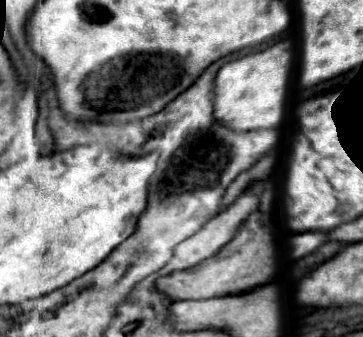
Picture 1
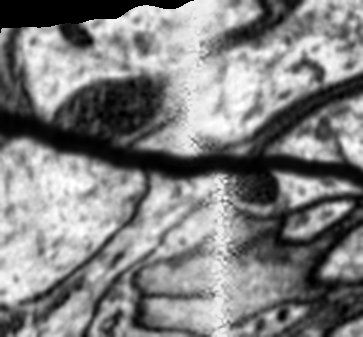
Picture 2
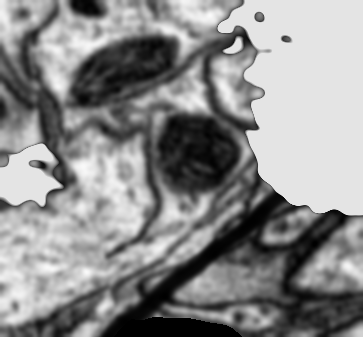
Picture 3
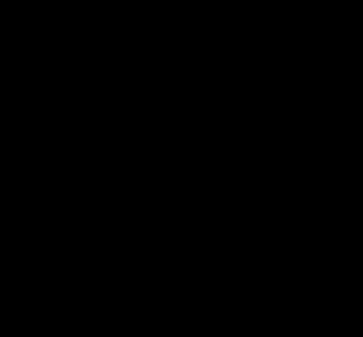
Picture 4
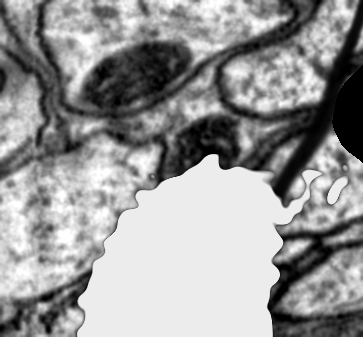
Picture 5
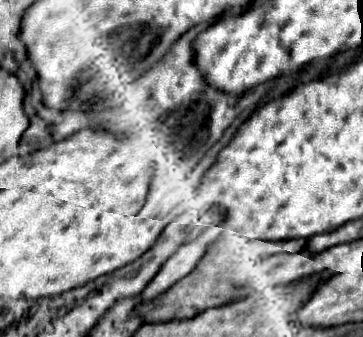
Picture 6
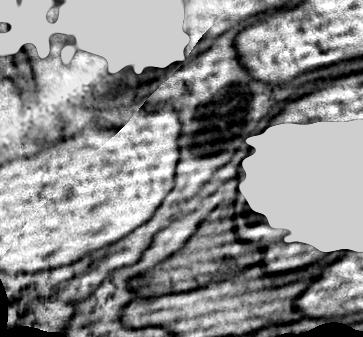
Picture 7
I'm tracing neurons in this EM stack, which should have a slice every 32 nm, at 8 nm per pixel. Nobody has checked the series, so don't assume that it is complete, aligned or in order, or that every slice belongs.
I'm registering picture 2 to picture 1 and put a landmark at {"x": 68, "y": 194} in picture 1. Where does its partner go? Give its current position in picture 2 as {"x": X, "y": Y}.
{"x": 62, "y": 180}

